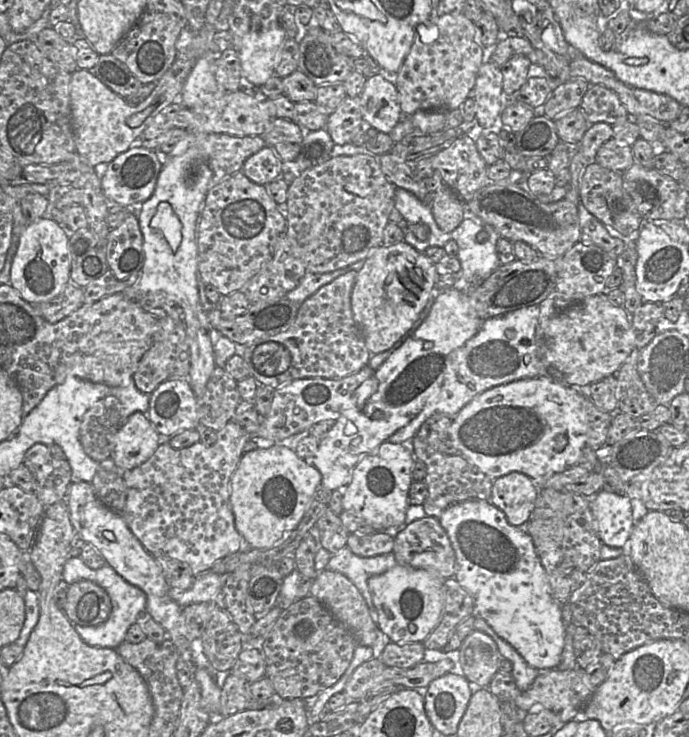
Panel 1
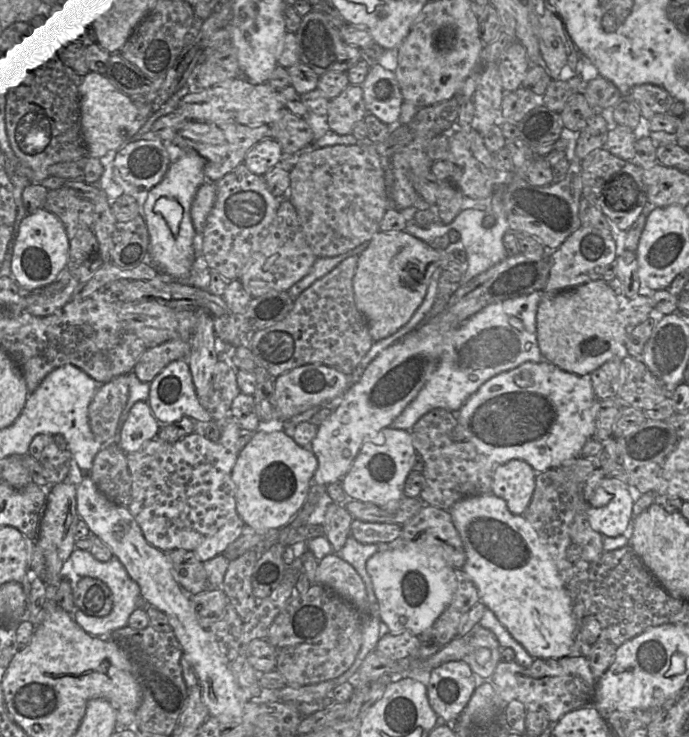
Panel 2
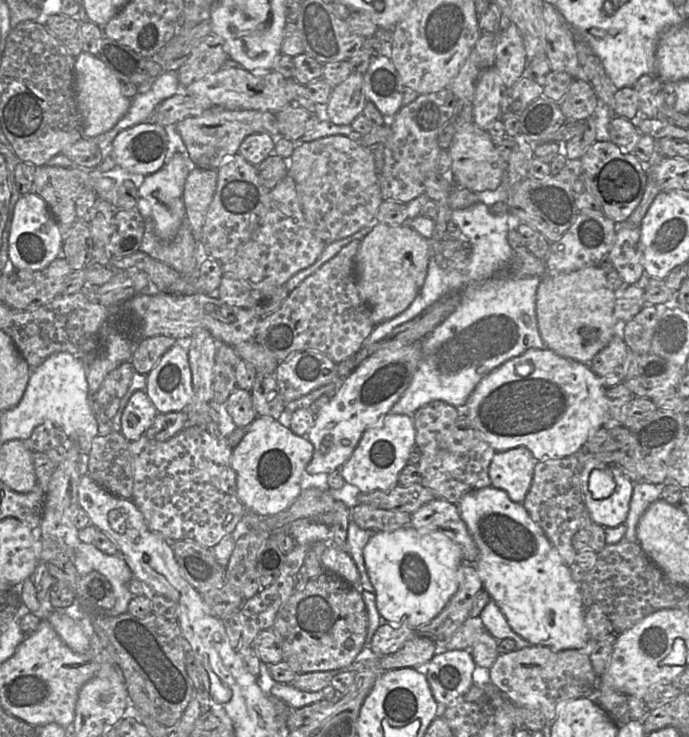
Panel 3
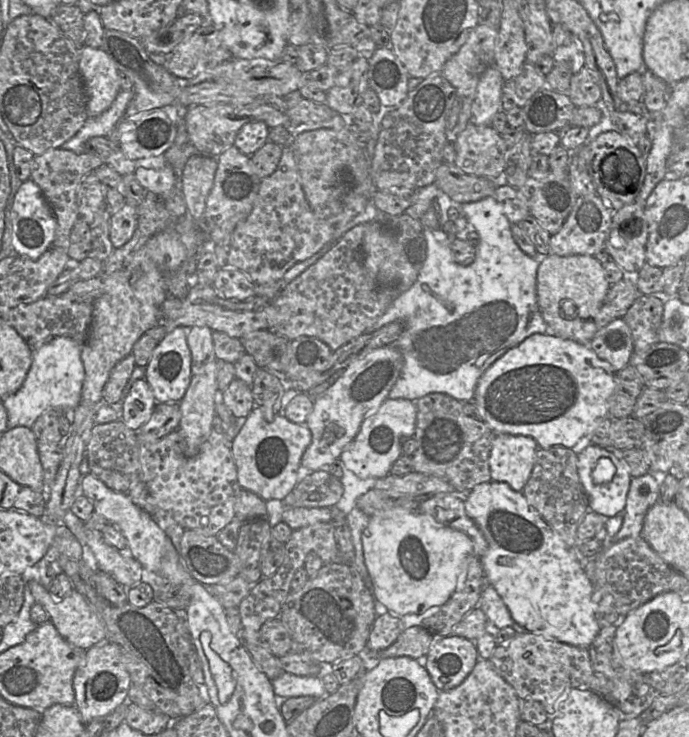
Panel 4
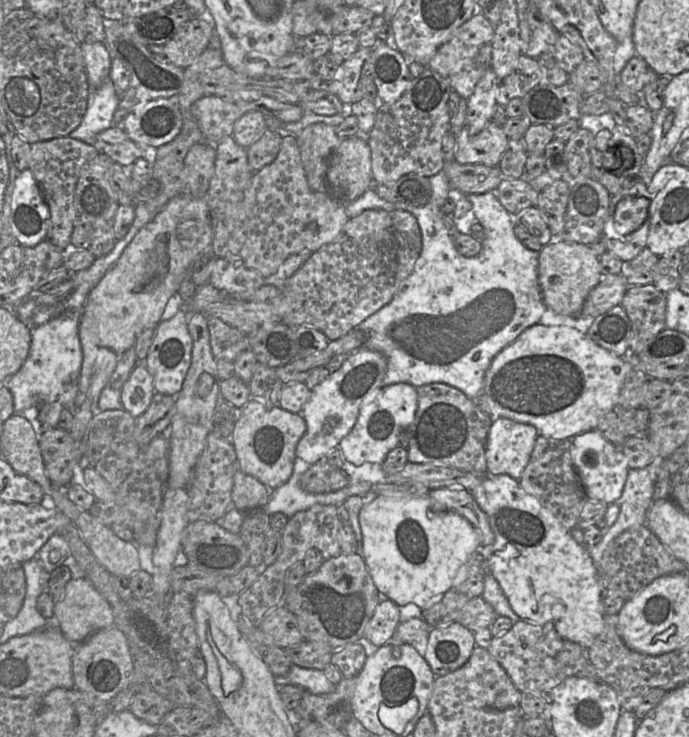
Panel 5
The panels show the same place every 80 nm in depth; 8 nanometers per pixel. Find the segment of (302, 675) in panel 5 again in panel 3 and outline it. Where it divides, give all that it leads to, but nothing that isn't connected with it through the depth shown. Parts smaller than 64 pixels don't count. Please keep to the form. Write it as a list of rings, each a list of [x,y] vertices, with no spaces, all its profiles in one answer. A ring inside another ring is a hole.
[[[264,668],[264,673],[258,678],[262,691],[269,697],[275,697],[285,702],[290,708],[302,708],[314,702],[323,700],[323,692],[306,692],[296,687],[272,681],[268,673],[268,668]]]

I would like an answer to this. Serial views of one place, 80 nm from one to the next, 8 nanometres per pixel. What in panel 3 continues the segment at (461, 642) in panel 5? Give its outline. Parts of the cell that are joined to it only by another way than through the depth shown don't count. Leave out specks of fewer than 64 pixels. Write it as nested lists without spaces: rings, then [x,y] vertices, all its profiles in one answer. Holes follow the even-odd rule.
[[[440,647],[428,663],[426,677],[442,710],[465,694],[473,684],[476,665],[469,650],[449,651]]]

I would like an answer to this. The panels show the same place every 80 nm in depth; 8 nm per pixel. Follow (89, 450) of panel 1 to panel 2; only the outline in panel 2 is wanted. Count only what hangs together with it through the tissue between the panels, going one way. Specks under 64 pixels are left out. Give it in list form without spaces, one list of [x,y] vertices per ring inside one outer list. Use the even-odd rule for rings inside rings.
[[[120,375],[98,386],[89,405],[91,431],[101,447],[115,444],[115,434],[128,398],[127,375]]]

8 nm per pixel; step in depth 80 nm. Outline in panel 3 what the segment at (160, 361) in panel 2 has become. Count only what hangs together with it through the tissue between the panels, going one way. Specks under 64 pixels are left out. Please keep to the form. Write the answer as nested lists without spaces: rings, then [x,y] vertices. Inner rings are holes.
[[[161,335],[137,340],[131,360],[134,370],[148,375],[161,357],[176,343],[176,339]]]

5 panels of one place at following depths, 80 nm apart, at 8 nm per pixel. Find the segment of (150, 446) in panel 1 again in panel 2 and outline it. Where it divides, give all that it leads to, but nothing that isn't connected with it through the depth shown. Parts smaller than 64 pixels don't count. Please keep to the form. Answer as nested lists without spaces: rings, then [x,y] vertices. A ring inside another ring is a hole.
[[[138,401],[129,411],[118,445],[126,454],[136,452],[144,443],[157,438],[160,426],[148,402]]]

